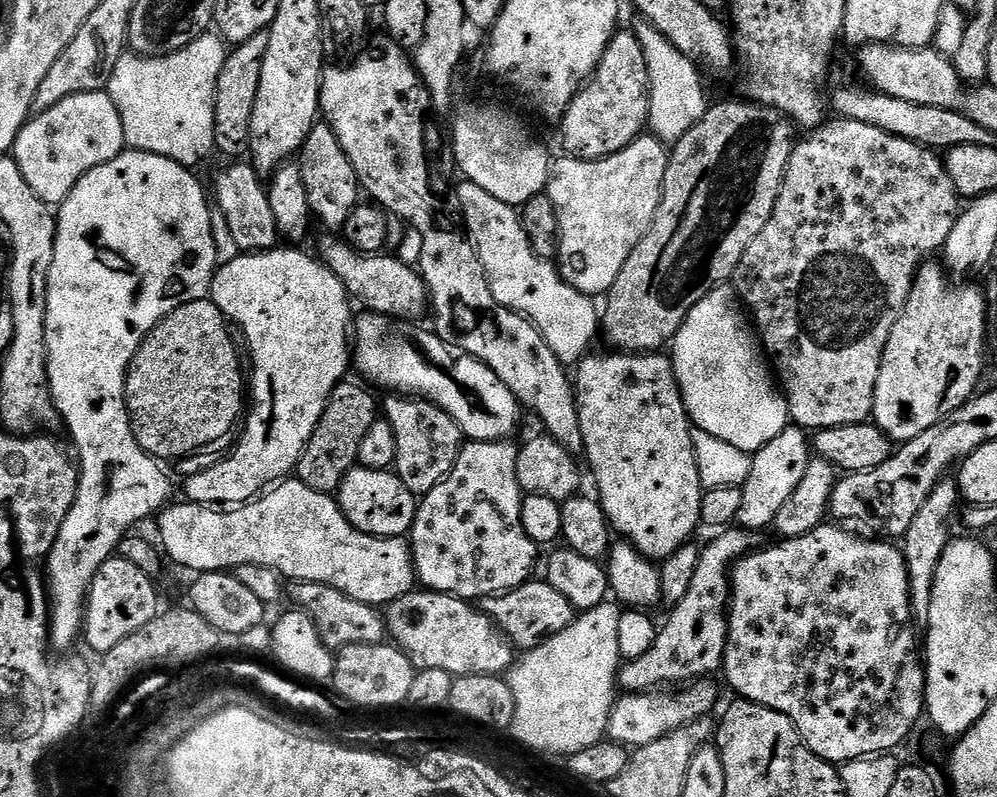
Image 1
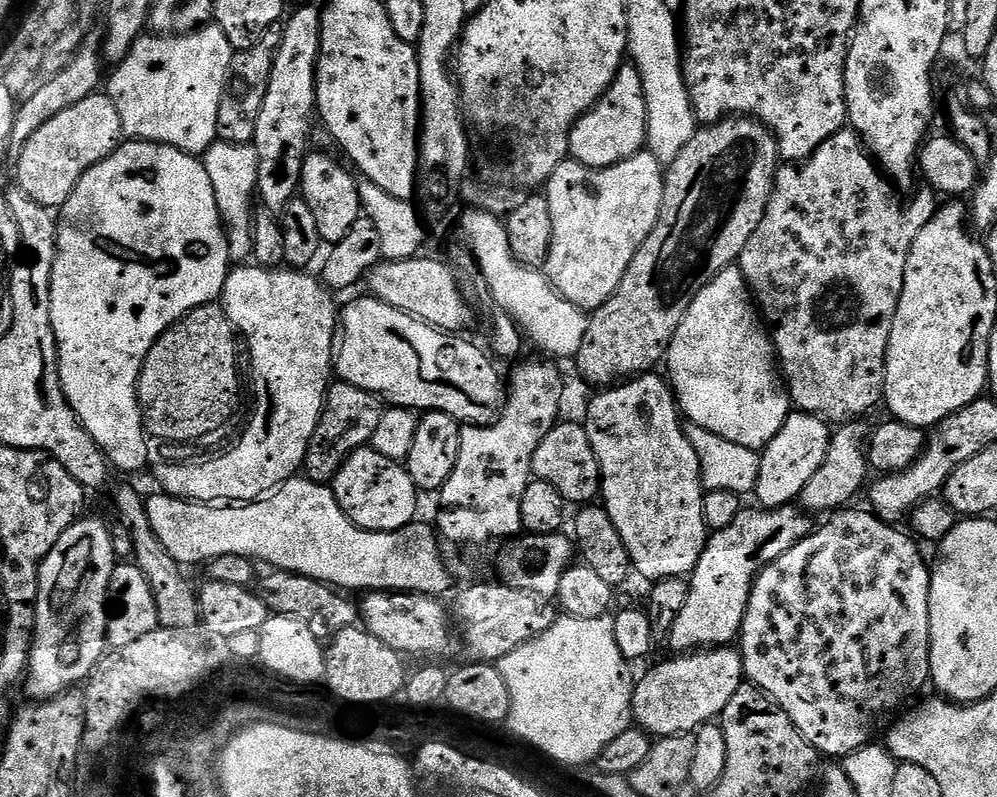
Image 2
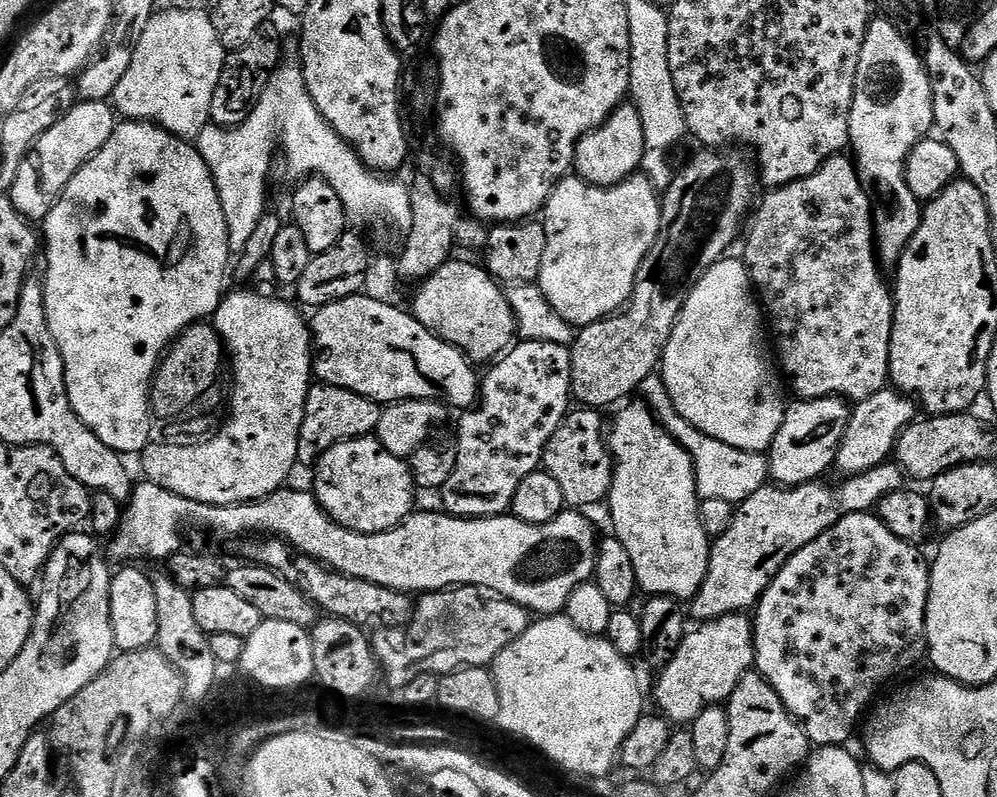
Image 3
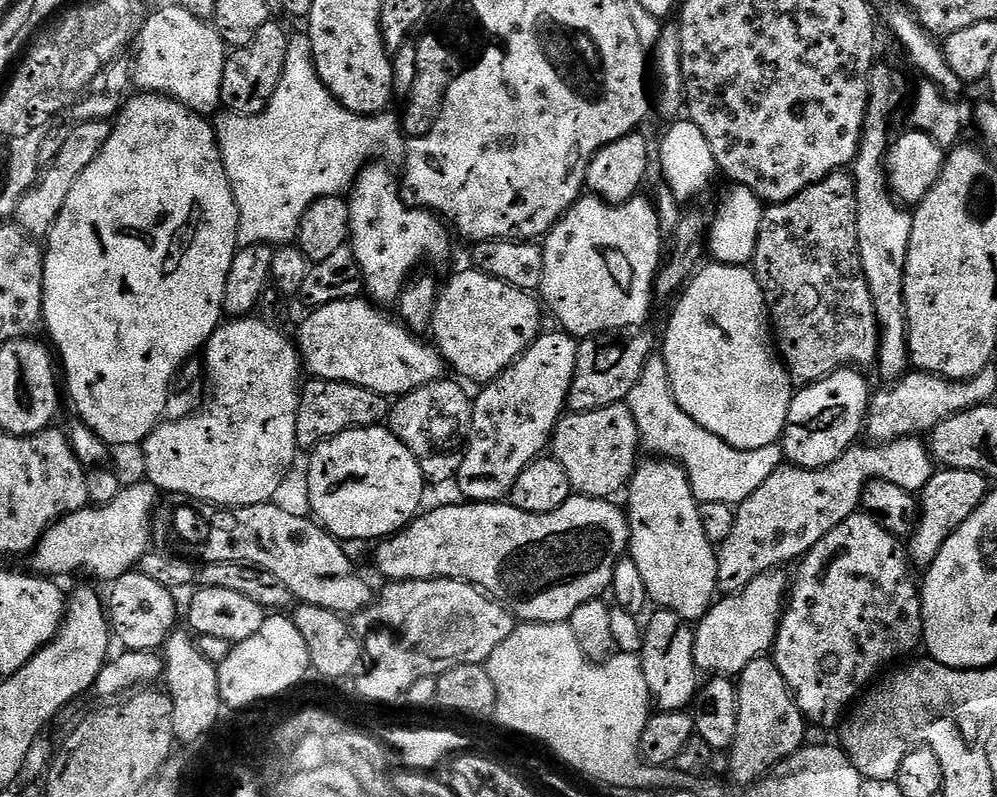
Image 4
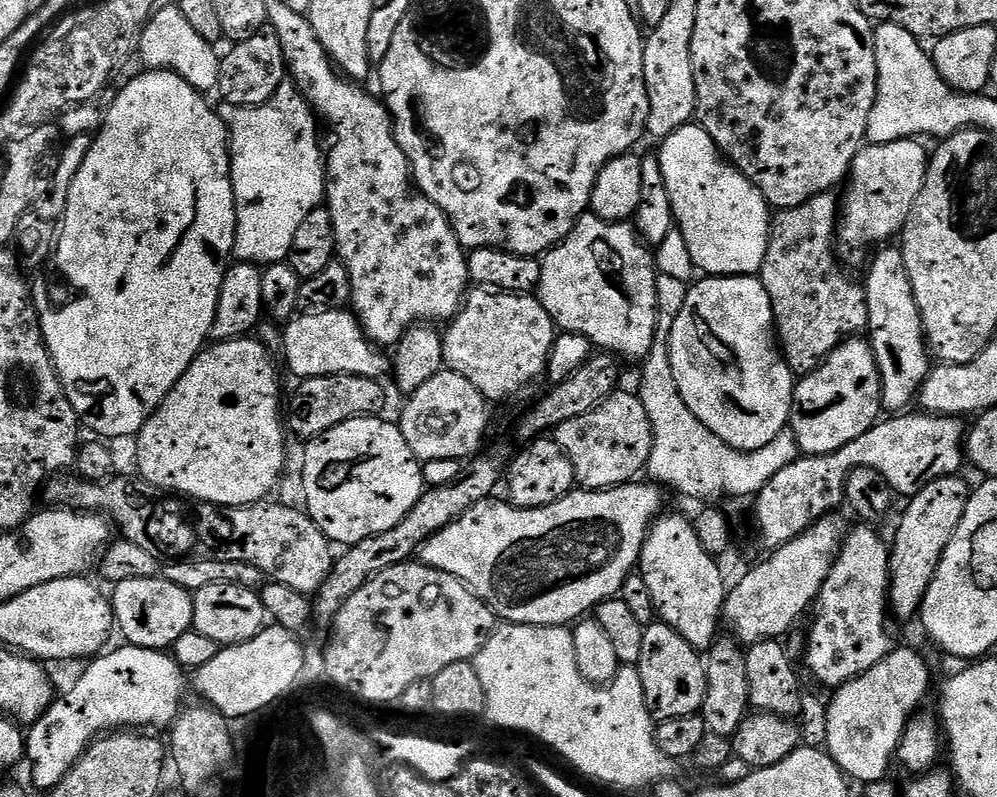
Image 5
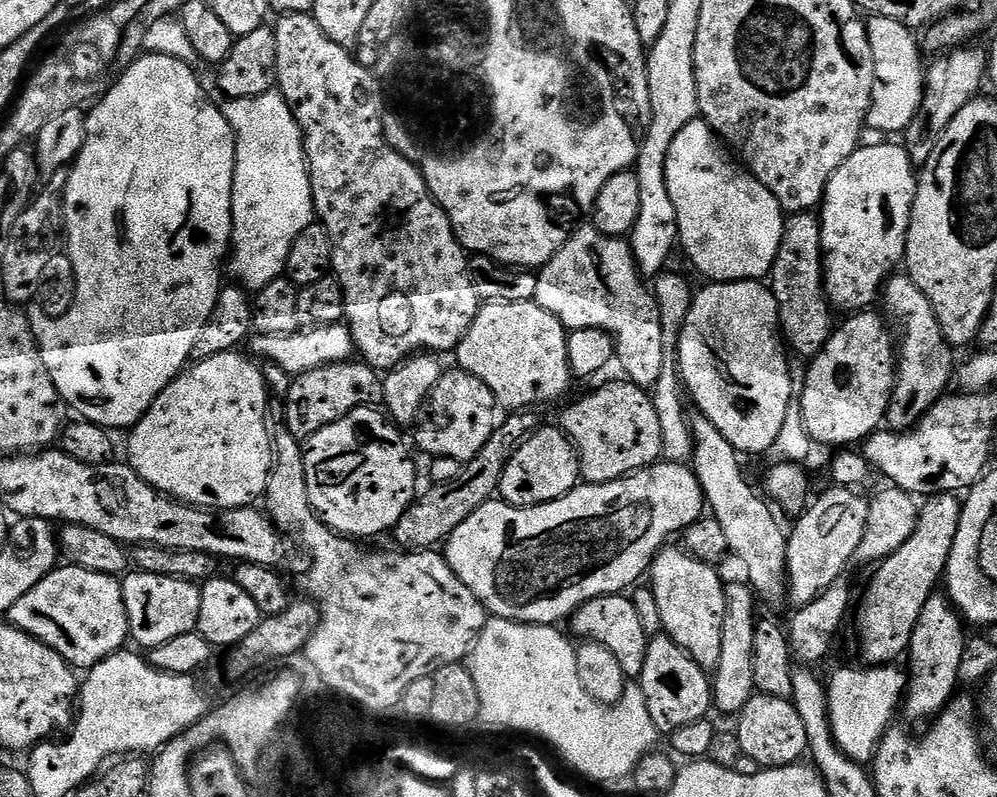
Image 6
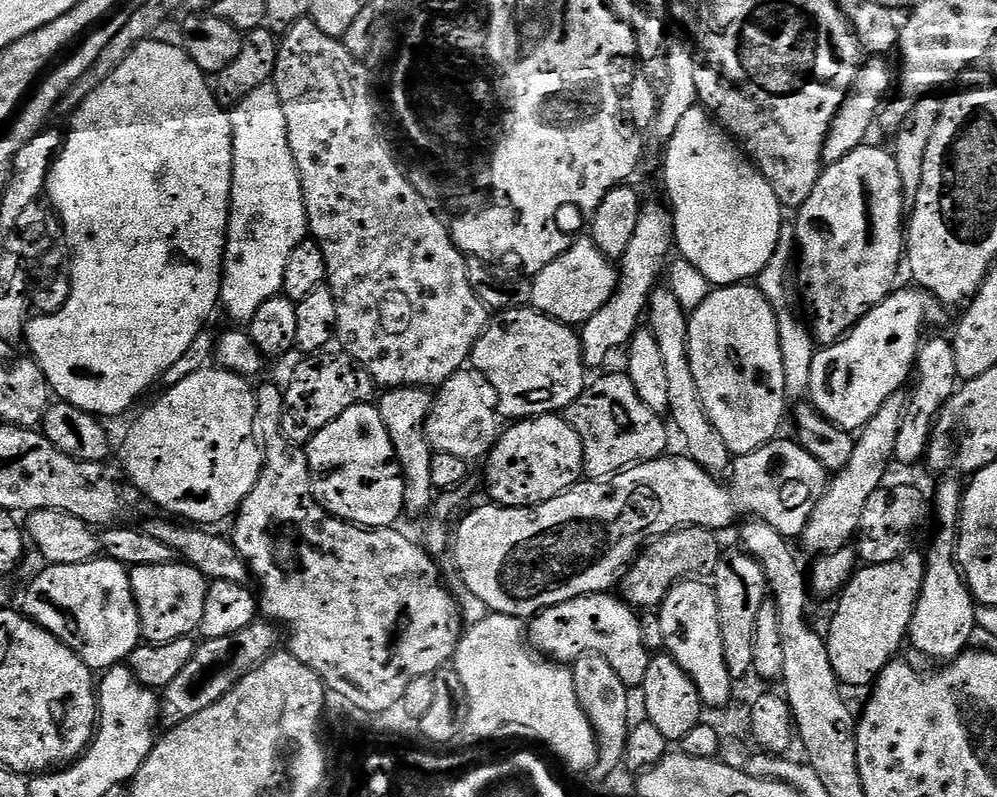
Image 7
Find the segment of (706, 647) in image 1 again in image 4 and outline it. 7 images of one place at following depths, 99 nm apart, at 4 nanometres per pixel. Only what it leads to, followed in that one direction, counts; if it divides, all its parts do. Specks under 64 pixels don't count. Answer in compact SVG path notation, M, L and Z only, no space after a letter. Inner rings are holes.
M904 436L888 444L869 443L869 448L853 446L824 468L798 468L785 463L750 498L736 508L736 522L730 538L718 548L719 591L740 592L751 580L767 572L783 569L783 564L799 561L834 526L846 522L860 508L864 488L872 480L894 482L902 490L923 493L934 471L930 448L923 439Z

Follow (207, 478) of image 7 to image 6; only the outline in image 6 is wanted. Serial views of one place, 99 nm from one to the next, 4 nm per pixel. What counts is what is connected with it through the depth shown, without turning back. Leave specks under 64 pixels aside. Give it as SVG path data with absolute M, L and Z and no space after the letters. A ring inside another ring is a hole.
M243 351L214 354L214 358L206 358L193 363L172 380L170 386L166 386L166 390L162 390L162 394L158 394L158 398L154 398L150 410L146 410L146 414L130 430L129 436L132 437L128 440L127 463L131 464L132 469L147 484L154 486L158 492L163 492L164 495L173 497L185 505L195 506L201 510L249 507L253 502L259 501L263 497L264 491L268 489L268 476L272 473L274 463L274 436L270 428L268 432L268 400L270 401L270 393L264 381L261 365Z

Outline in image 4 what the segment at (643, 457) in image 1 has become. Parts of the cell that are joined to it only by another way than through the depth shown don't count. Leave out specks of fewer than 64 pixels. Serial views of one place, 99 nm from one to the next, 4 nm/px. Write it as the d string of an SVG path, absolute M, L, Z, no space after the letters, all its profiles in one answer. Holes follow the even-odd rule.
M652 458L649 461L649 464L641 463L637 467L632 483L626 489L630 557L637 563L642 574L649 601L657 600L661 609L678 614L686 621L698 622L707 615L718 599L718 552L704 529L702 508L690 486L686 470L675 460Z

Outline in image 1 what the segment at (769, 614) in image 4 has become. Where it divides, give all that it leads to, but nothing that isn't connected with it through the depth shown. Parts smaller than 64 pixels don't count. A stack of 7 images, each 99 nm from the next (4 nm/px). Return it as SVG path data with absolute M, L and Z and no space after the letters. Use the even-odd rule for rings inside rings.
M701 678L679 690L649 690L621 695L612 706L607 739L635 750L658 738L669 736L674 730L685 728L695 720L705 719L709 715L708 711L716 704L716 688L712 682L711 679Z

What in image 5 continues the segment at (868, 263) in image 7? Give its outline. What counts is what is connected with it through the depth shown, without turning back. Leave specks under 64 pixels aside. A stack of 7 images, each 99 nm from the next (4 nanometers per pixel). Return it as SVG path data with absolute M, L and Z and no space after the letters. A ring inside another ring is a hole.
M919 139L895 140L885 144L868 144L860 149L852 163L852 171L846 180L848 193L842 196L842 211L838 221L838 240L848 248L868 248L871 244L883 245L891 236L899 237L912 207L916 205L918 194L924 188L930 161L929 149L920 145Z

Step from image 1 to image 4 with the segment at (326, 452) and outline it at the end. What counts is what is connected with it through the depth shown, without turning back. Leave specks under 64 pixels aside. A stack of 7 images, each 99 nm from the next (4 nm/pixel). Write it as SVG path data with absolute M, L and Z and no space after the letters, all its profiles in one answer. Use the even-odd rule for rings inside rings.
M309 379L301 387L298 422L296 423L296 446L311 450L316 445L334 438L351 428L375 428L383 425L390 411L389 397L362 386L354 386L341 380Z

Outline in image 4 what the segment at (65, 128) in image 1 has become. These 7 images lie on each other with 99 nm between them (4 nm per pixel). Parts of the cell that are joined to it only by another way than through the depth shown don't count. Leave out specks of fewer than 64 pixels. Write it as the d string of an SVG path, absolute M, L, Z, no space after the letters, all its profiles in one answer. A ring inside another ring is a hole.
M85 120L75 125L77 128L64 140L60 153L52 160L52 165L43 169L35 188L25 194L18 206L15 219L21 228L33 238L47 237L52 225L60 217L62 206L66 206L66 198L74 186L74 182L98 158L102 146L106 146L106 138L110 138L112 124L103 120ZM48 168L48 169L47 169Z

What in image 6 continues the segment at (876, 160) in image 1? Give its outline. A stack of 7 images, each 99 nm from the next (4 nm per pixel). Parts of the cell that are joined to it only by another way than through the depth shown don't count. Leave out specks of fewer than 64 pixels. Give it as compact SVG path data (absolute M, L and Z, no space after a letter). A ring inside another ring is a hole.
M815 211L793 212L785 219L782 242L770 273L770 287L778 302L782 336L787 347L805 358L818 355L832 337L834 309L824 290L824 251L820 218Z

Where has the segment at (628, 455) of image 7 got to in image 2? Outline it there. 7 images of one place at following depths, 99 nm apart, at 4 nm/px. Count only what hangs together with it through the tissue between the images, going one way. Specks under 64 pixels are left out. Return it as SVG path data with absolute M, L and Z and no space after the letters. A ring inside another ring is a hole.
M557 422L538 442L538 450L534 450L532 459L532 476L546 482L562 494L569 505L591 505L600 496L600 467L598 458L594 458L594 450L590 446L590 438L584 433L583 423L564 424Z

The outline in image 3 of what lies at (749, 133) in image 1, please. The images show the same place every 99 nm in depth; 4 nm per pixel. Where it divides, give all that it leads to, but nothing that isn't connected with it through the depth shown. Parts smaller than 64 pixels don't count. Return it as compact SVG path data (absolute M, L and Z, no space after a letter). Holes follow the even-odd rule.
M729 146L723 150L700 150L681 172L679 169L673 175L671 186L662 196L660 233L638 270L636 289L633 290L627 305L616 315L588 324L575 333L570 347L572 395L577 405L588 410L605 410L604 408L610 407L611 404L619 405L631 397L628 396L631 392L639 393L642 382L646 382L646 378L661 367L664 351L670 342L670 334L694 286L700 281L702 274L710 270L710 266L729 255L728 247L736 239L736 243L741 239L742 229L757 199L756 188L758 189L757 165L747 151L736 146Z

